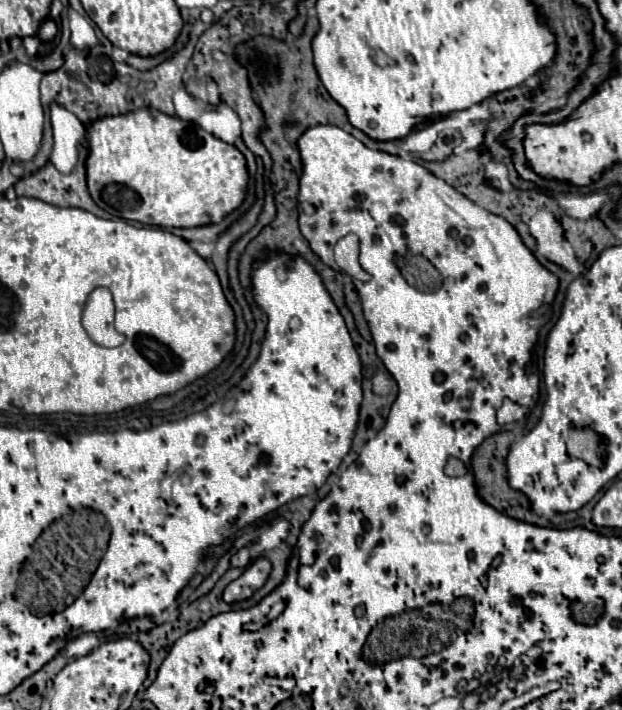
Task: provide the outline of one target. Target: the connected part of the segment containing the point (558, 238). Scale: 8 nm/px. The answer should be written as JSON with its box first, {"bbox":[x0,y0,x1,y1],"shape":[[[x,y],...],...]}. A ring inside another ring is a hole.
{"bbox":[529,210,583,274],"shape":[[[539,210],[531,222],[529,232],[535,238],[535,252],[547,258],[549,262],[569,270],[571,274],[581,274],[583,266],[575,258],[575,250],[565,238],[565,230],[555,214]]]}

